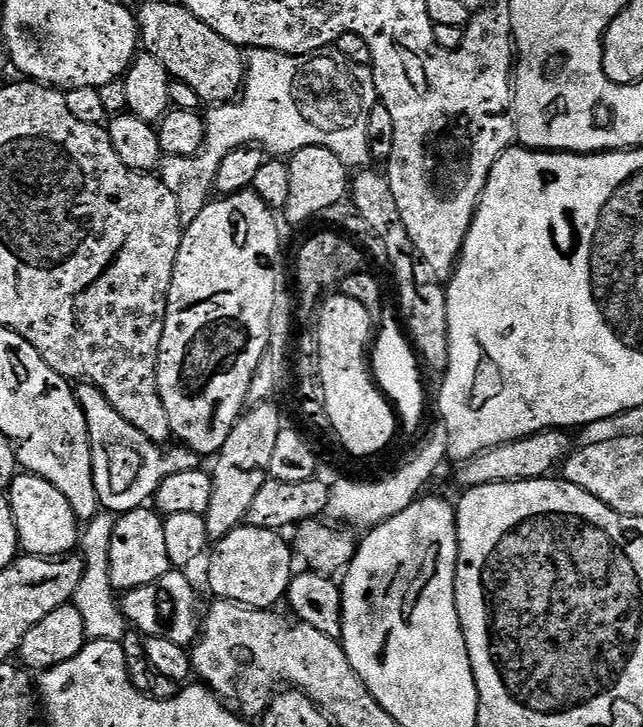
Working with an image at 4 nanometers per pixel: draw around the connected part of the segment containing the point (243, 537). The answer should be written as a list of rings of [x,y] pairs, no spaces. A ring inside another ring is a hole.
[[[241,526],[215,541],[208,560],[208,588],[213,597],[245,604],[247,608],[272,610],[288,595],[294,575],[294,552],[275,528]],[[216,548],[216,549],[214,549]]]

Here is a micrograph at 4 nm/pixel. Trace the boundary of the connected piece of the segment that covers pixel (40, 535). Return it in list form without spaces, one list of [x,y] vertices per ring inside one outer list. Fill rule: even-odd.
[[[31,474],[17,475],[10,489],[10,499],[20,546],[27,555],[63,558],[77,547],[78,521],[74,510],[50,482]]]

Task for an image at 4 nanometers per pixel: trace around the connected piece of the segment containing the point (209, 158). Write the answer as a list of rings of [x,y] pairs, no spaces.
[[[250,48],[246,52],[244,66],[244,87],[235,100],[218,104],[207,109],[203,113],[204,144],[195,156],[164,156],[161,159],[158,175],[164,185],[178,198],[178,210],[181,221],[185,225],[194,222],[198,214],[209,203],[210,195],[214,188],[216,168],[222,158],[230,154],[235,148],[259,146],[269,157],[286,158],[286,144],[274,142],[274,134],[270,134],[270,104],[264,106],[268,112],[254,112],[256,106],[262,106],[262,92],[264,102],[268,102],[268,92],[274,92],[274,64],[276,52],[270,49]]]

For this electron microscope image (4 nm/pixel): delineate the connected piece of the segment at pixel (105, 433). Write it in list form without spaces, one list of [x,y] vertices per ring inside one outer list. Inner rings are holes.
[[[87,382],[75,385],[74,393],[80,410],[88,427],[88,442],[92,448],[92,473],[94,474],[94,490],[100,499],[101,509],[113,514],[132,512],[135,508],[143,508],[155,497],[158,486],[170,474],[178,474],[182,470],[194,470],[201,467],[201,457],[183,446],[175,446],[168,453],[161,445],[155,444],[142,430],[130,426],[110,402],[102,394],[100,388]],[[140,480],[140,488],[132,488]]]

